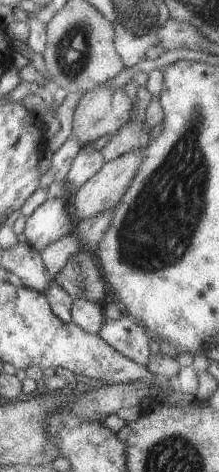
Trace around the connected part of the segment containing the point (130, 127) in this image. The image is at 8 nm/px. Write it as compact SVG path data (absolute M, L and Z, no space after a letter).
M138 87L137 99L132 107L131 121L124 123L111 137L111 141L100 150L105 162L117 159L133 149L148 146L152 139L150 130L145 127L145 111L153 99L154 97L146 87Z

